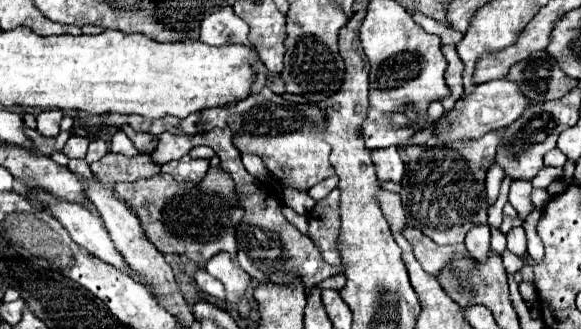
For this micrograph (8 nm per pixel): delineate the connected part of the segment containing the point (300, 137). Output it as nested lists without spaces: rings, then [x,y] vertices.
[[[263,88],[259,94],[253,94],[235,106],[225,108],[209,108],[199,114],[191,114],[185,120],[179,120],[175,116],[159,118],[159,120],[143,120],[141,116],[123,116],[123,114],[107,114],[105,124],[121,128],[123,124],[129,124],[137,132],[147,134],[197,134],[201,132],[197,128],[197,122],[205,122],[205,132],[213,130],[215,126],[229,126],[233,130],[233,144],[239,152],[249,152],[261,156],[263,164],[271,170],[271,174],[279,180],[293,180],[293,186],[297,190],[309,190],[317,182],[335,176],[335,170],[329,162],[329,150],[331,146],[323,140],[325,134],[325,112],[319,104],[299,104],[299,102],[287,102],[279,94],[273,94],[269,88]]]

